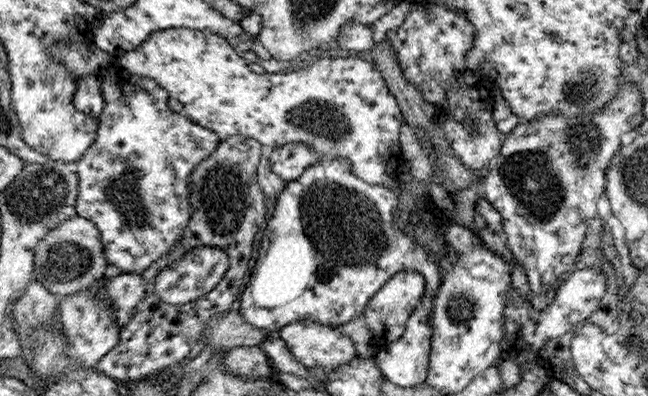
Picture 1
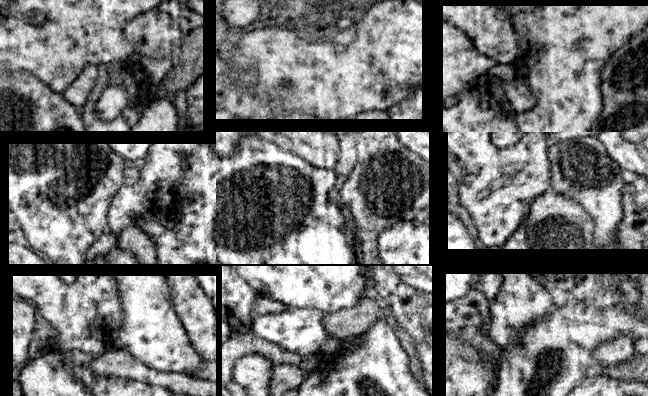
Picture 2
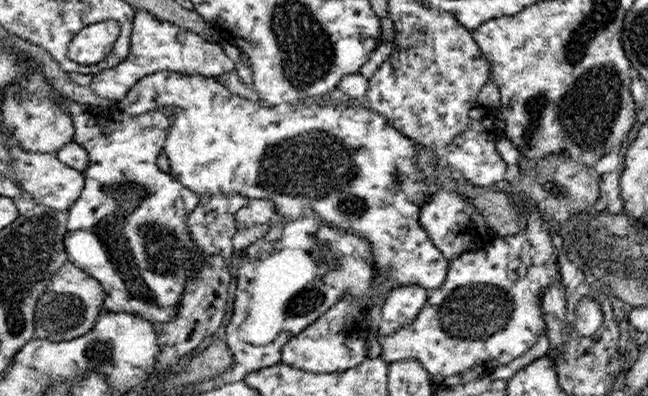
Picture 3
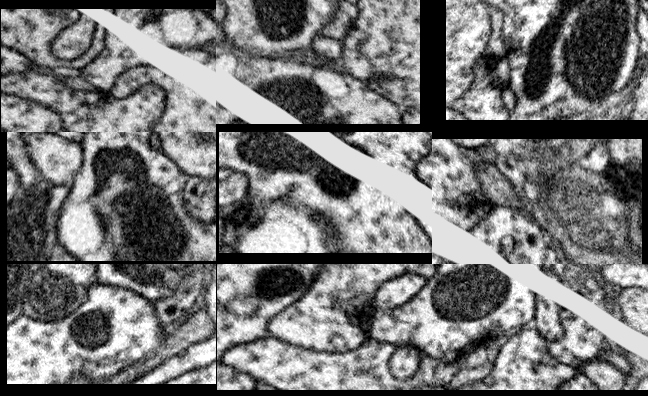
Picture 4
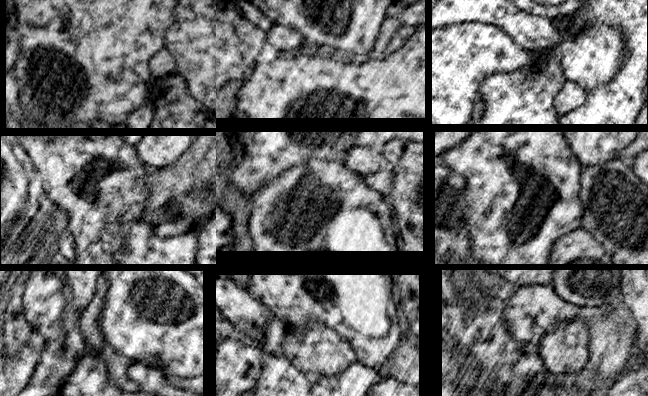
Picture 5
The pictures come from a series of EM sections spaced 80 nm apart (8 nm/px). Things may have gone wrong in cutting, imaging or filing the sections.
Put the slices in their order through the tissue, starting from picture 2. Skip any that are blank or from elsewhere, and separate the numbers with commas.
2, 1, 5, 3, 4

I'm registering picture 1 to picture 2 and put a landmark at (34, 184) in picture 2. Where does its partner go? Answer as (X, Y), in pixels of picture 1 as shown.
(574, 199)

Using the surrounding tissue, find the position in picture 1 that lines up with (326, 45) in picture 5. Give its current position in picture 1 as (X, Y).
(314, 55)

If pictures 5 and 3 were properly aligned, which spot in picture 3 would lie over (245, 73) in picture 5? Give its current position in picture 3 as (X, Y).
(393, 118)

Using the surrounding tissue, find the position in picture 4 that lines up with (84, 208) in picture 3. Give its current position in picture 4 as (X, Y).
(84, 181)

